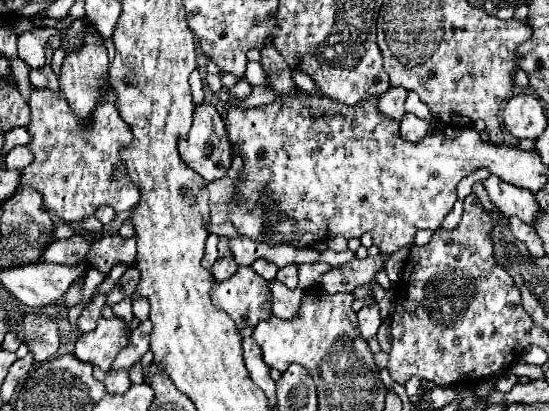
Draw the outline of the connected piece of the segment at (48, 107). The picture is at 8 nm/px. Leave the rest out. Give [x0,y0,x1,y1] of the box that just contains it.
[20,84,140,222]

